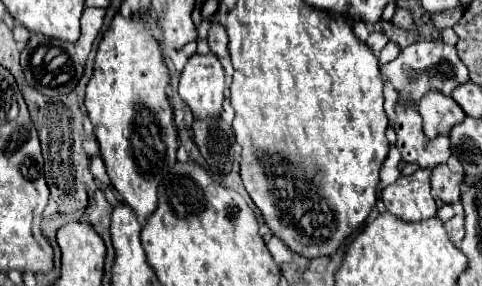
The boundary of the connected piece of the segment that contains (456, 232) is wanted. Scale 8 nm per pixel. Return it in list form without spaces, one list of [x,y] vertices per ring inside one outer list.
[[[454,215],[450,221],[444,223],[444,227],[448,231],[450,241],[458,247],[460,241],[462,241],[462,237],[464,237],[464,215]]]

